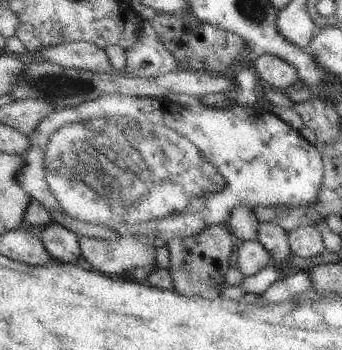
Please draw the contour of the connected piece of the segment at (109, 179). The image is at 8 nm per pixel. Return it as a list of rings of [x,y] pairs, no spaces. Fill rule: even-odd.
[[[120,93],[103,95],[93,101],[80,103],[75,107],[64,107],[50,113],[41,120],[38,128],[29,136],[30,146],[25,153],[25,165],[21,168],[17,176],[21,187],[48,210],[53,222],[74,231],[78,236],[90,236],[99,239],[113,241],[118,237],[126,235],[137,235],[138,237],[162,238],[166,243],[175,238],[186,238],[215,224],[226,223],[230,216],[230,211],[240,205],[249,207],[313,207],[319,200],[319,192],[324,182],[323,176],[325,166],[318,148],[308,142],[298,131],[290,127],[284,120],[280,119],[272,110],[266,110],[258,103],[252,106],[235,105],[229,109],[217,109],[199,105],[188,107],[184,105],[170,103],[166,98],[134,98]],[[140,152],[140,164],[132,158]]]

